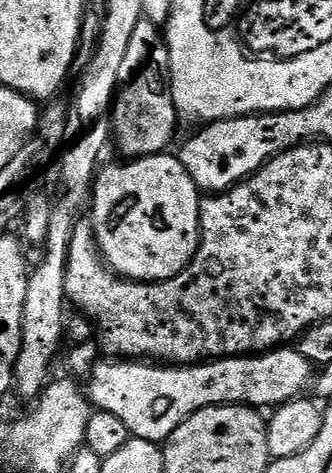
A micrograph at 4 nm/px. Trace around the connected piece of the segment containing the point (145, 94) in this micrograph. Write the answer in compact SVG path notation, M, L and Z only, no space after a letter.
M140 19L134 29L124 70L128 76L119 88L110 116L114 124L115 146L117 143L124 154L121 156L129 160L145 159L147 155L167 152L176 135L176 115L178 116L176 99L170 86L172 58L161 28L154 26L149 19Z

